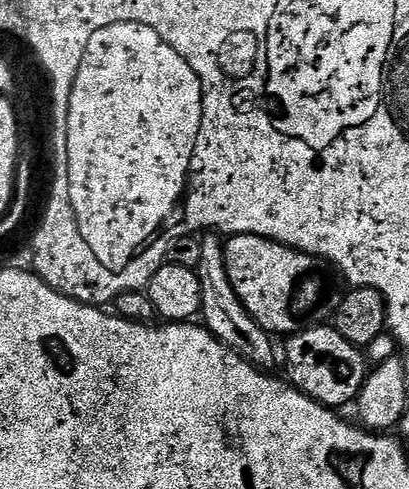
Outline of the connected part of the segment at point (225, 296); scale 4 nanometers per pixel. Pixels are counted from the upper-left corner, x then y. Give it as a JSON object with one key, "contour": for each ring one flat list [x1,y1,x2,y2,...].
{"contour":[[217,233,208,234,200,236,203,257,199,257,199,265,195,268,199,277,199,289,201,290,201,310,199,315,200,318,205,318,202,319,203,325,219,342,227,345,235,354,241,355,253,366,262,369,272,368,269,366,276,359,278,362,279,359,278,348,277,351,273,348,274,336,262,329,255,321,255,317,251,317,251,313,247,313,243,301,239,301,239,297,231,285,231,277,227,277,225,244,222,236]]}

